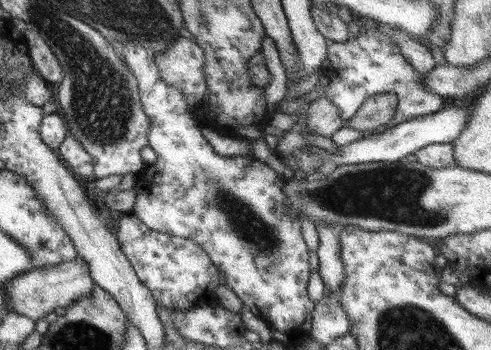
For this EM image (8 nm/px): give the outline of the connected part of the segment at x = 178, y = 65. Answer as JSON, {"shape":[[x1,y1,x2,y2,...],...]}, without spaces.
{"shape":[[177,37,163,53,152,53,159,68,159,76,179,88,189,107,198,107,199,100,207,94,205,82,205,56,199,44,186,37]]}

